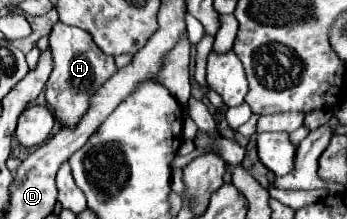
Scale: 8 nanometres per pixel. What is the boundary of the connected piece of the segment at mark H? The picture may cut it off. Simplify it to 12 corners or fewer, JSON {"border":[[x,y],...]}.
{"border":[[58,22],[46,102],[76,126],[118,70],[92,36]]}

